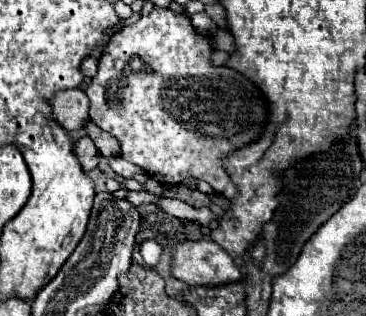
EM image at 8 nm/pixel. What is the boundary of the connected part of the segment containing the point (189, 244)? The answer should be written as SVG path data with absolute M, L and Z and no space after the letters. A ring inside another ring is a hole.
M212 239L184 241L174 247L172 275L190 287L228 285L242 281L234 259Z

